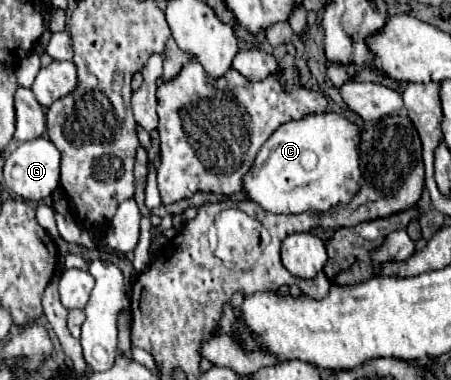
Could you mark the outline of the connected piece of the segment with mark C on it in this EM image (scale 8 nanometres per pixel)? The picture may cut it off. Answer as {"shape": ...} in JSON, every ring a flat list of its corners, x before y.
{"shape":[[312,112,300,120,282,124,258,152,254,166,244,178,244,192,250,200,274,214,298,214,298,212,330,212,338,204,348,204,360,188,360,128,336,112]]}

